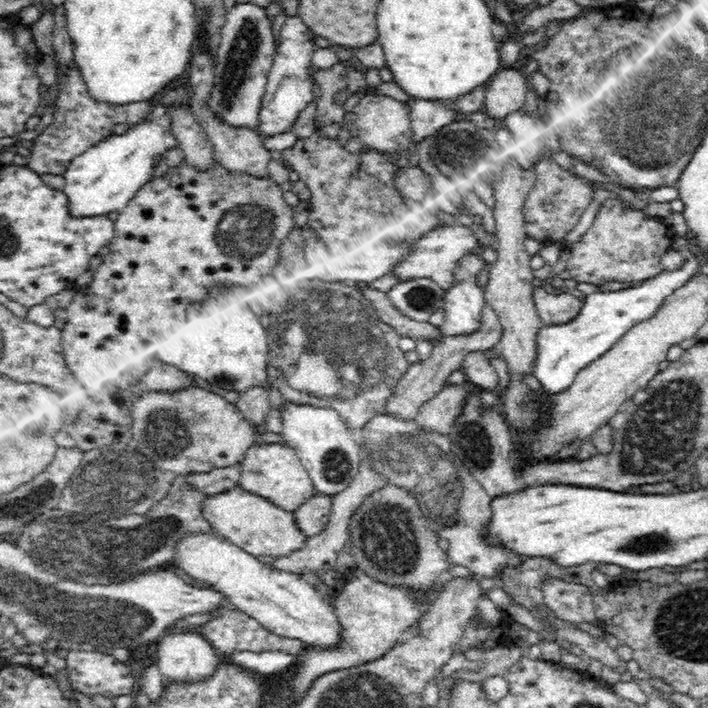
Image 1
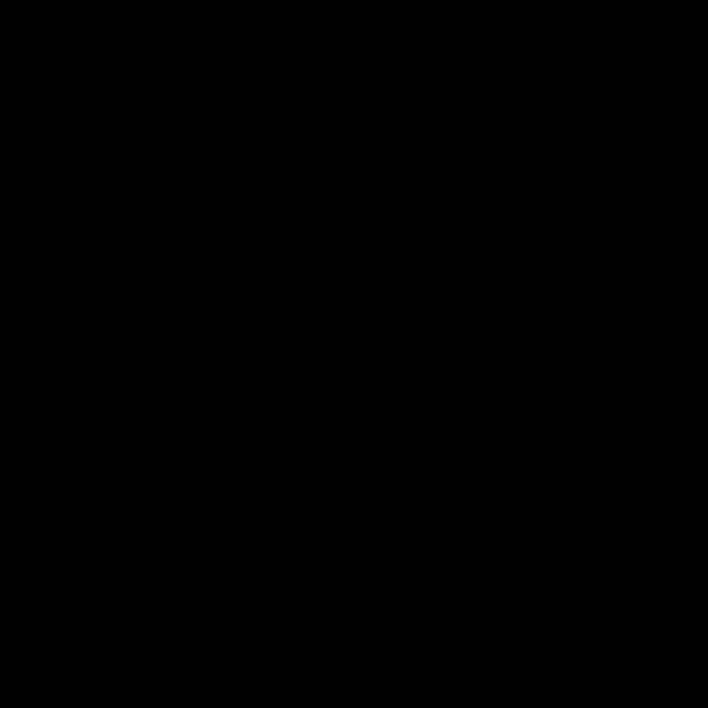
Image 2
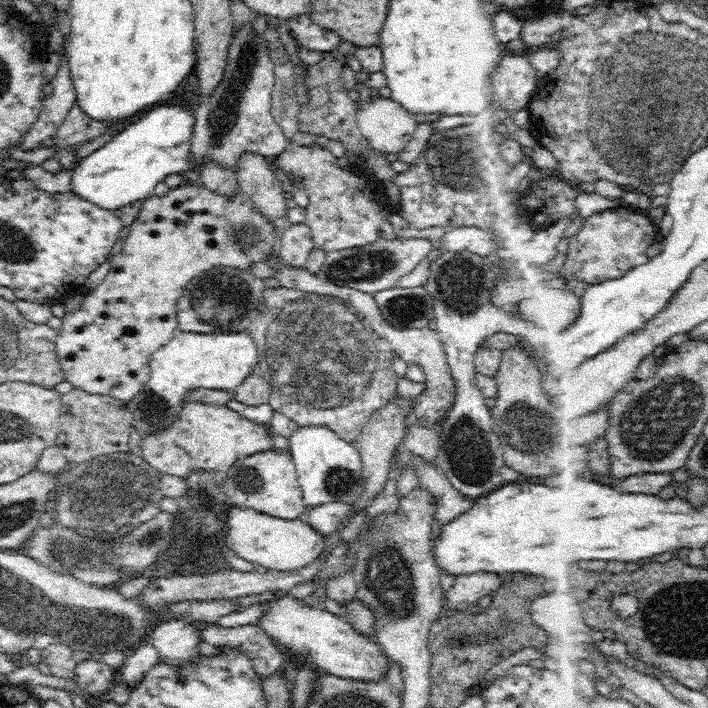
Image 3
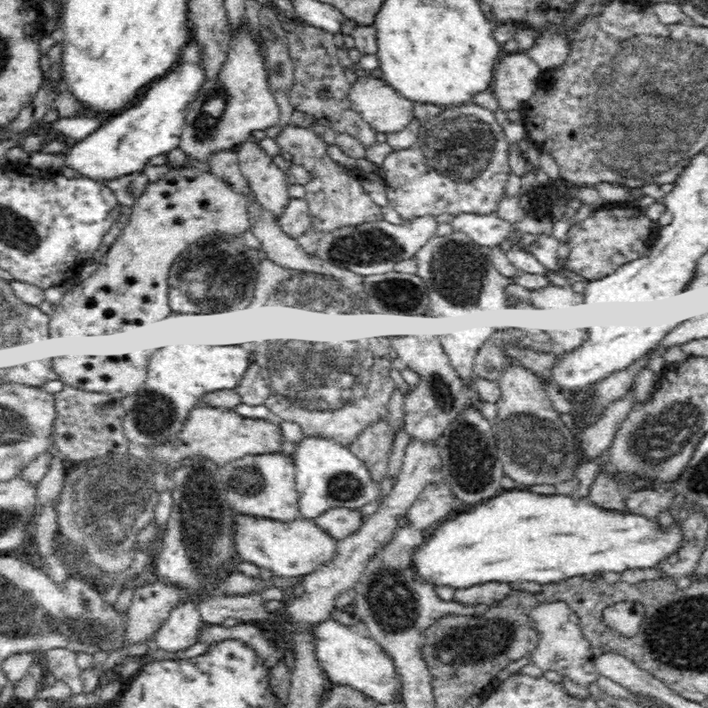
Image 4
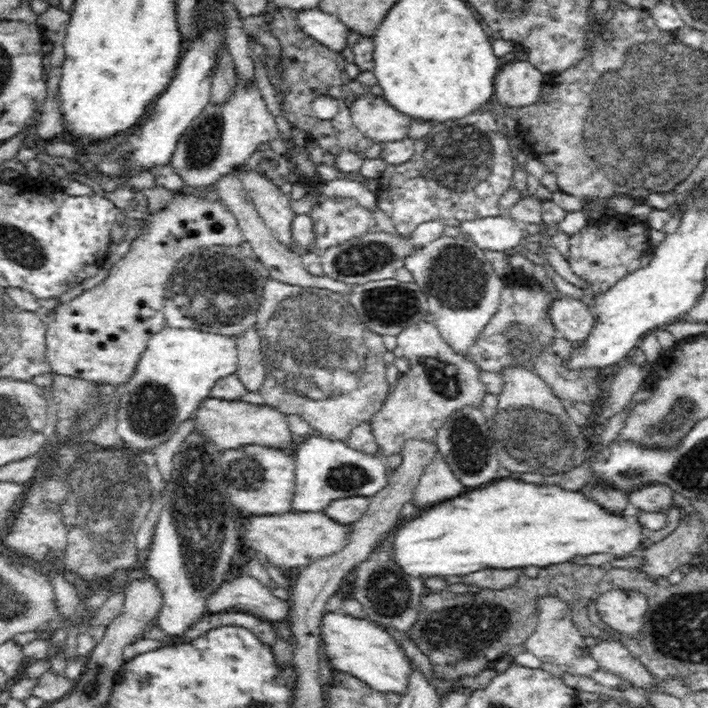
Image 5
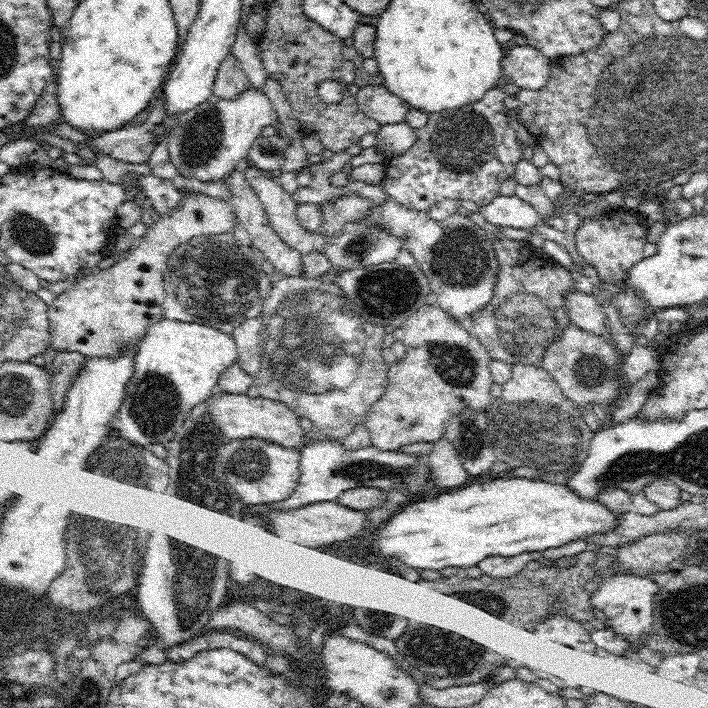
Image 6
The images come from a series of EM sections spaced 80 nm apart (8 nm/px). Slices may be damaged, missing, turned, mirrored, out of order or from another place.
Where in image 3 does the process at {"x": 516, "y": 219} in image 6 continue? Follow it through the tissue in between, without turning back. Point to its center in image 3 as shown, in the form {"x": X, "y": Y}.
{"x": 473, "y": 240}

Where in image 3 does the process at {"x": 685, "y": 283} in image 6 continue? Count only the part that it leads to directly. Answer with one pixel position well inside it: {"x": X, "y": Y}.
{"x": 697, "y": 201}

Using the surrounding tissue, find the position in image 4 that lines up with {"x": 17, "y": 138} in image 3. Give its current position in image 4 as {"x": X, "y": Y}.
{"x": 14, "y": 117}

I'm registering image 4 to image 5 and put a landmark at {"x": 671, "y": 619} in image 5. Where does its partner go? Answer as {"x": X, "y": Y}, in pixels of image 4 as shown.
{"x": 672, "y": 627}

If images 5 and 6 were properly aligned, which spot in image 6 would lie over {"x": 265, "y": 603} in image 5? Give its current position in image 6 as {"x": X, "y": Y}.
{"x": 256, "y": 629}

